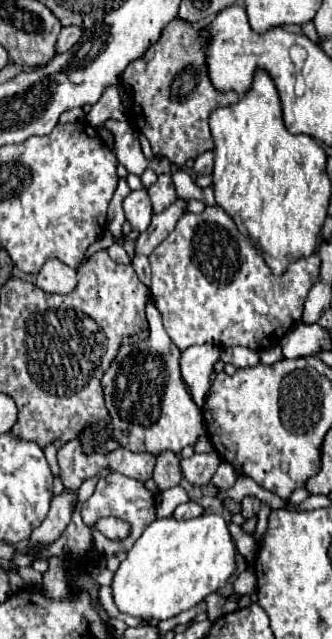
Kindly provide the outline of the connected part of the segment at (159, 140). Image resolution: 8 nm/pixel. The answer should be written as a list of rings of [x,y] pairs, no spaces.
[[[174,19],[160,35],[160,39],[144,53],[144,57],[132,61],[124,75],[122,85],[128,87],[130,115],[134,129],[142,131],[156,157],[166,157],[176,167],[184,169],[188,159],[214,149],[214,141],[208,127],[208,117],[214,109],[234,105],[240,97],[236,91],[220,93],[212,87],[206,71],[206,57],[202,53],[204,31],[188,27],[184,21]]]

